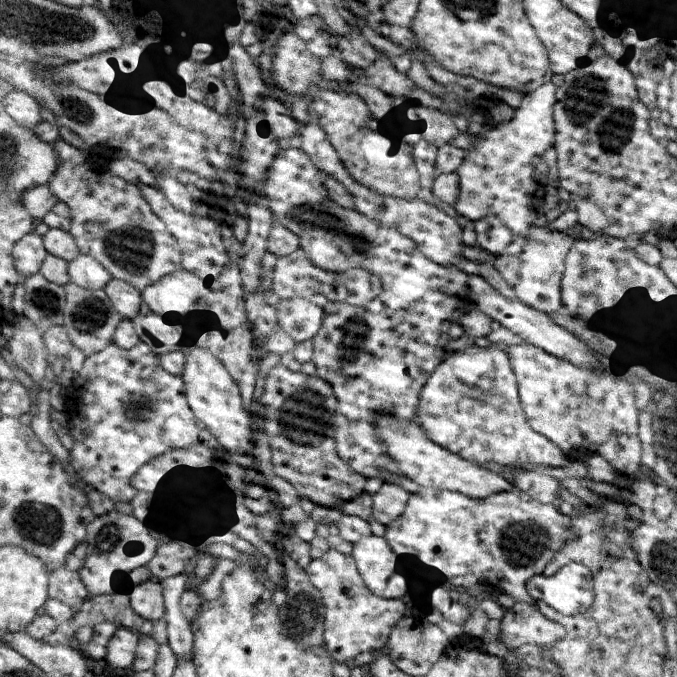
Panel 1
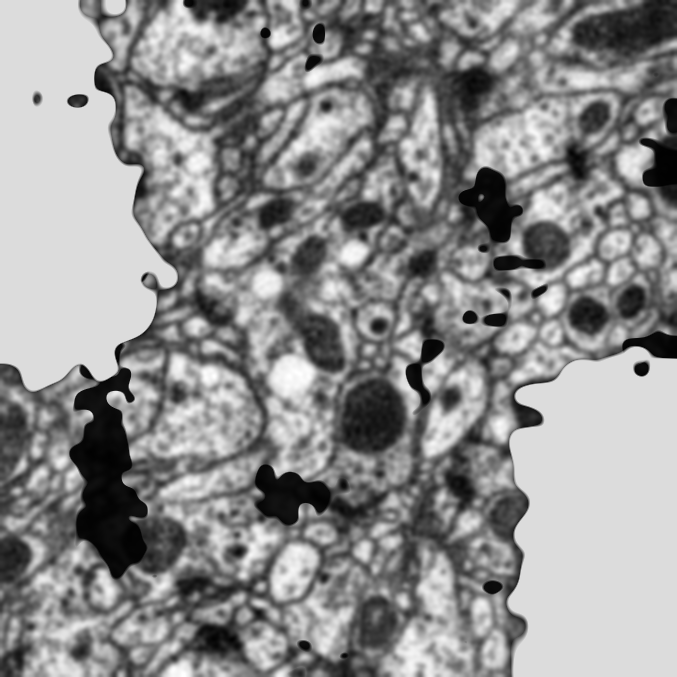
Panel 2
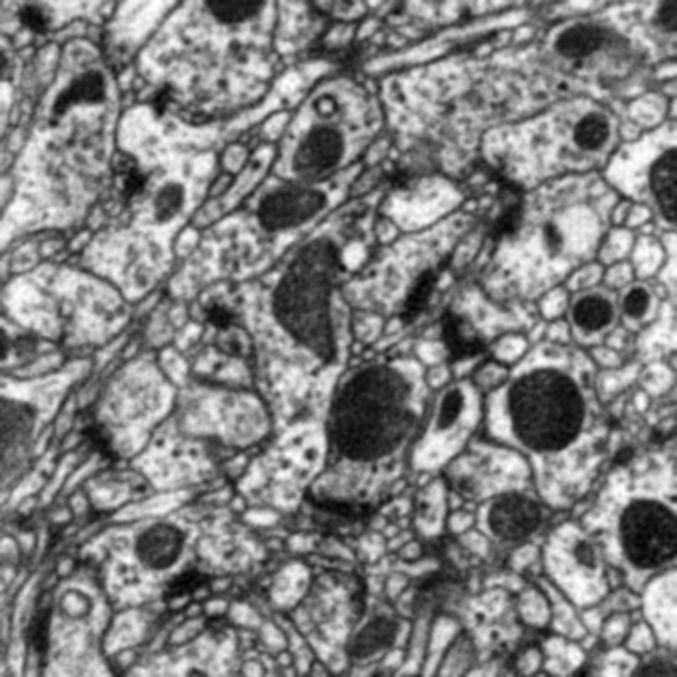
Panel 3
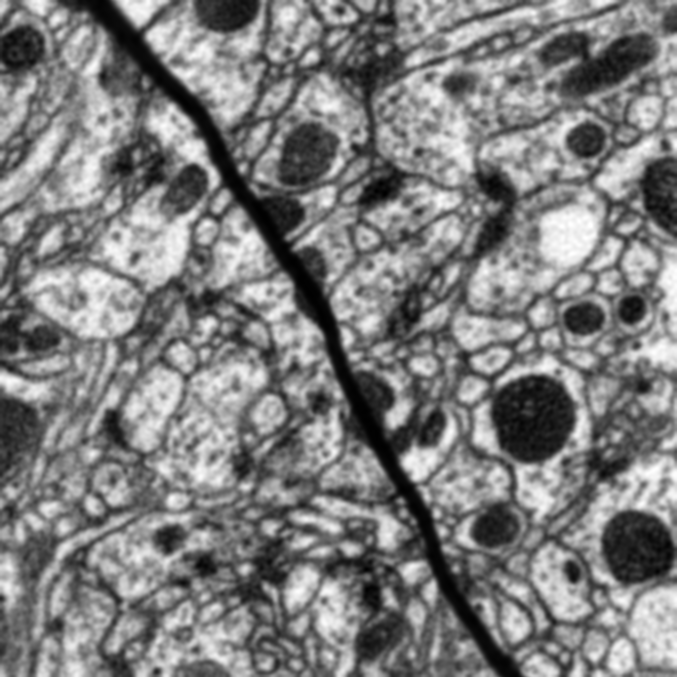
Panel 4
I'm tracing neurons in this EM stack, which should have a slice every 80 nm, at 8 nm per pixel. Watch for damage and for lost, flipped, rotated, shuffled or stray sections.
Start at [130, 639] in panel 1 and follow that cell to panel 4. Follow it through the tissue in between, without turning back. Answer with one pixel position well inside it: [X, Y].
[540, 674]

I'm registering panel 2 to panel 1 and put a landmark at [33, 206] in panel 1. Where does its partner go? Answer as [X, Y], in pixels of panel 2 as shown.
[643, 206]

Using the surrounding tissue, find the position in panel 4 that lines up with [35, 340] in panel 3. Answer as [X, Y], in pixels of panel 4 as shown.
[44, 334]

